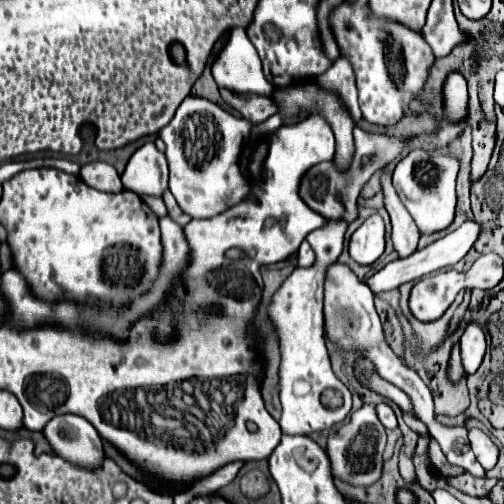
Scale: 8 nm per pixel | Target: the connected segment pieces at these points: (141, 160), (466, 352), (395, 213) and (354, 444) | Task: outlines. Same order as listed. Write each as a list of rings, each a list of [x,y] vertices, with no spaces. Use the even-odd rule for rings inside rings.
[[[152,141],[144,143],[128,161],[122,173],[124,189],[138,195],[162,197],[168,189],[169,168],[166,155]]]
[[[470,323],[460,339],[460,357],[462,357],[462,367],[466,375],[472,375],[478,371],[482,357],[486,351],[486,337],[480,325]]]
[[[390,175],[382,177],[382,189],[384,189],[384,205],[386,205],[390,219],[392,219],[392,235],[390,237],[392,237],[394,251],[398,253],[400,259],[410,257],[416,251],[416,245],[420,239],[416,223],[412,221],[410,213],[404,209],[402,201],[398,199],[398,195],[392,187]]]
[[[366,403],[356,411],[356,417],[350,415],[350,421],[340,425],[334,435],[328,437],[328,455],[332,461],[332,475],[348,481],[352,485],[372,485],[380,479],[382,473],[382,451],[386,447],[386,429],[376,415],[376,405]]]

